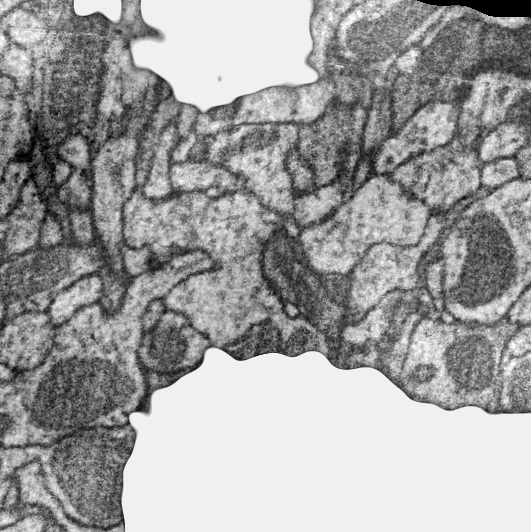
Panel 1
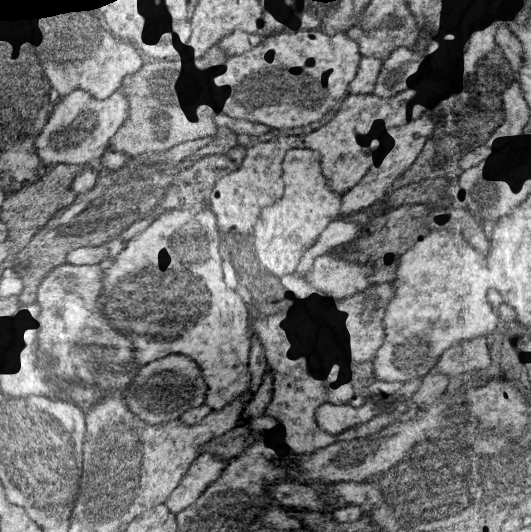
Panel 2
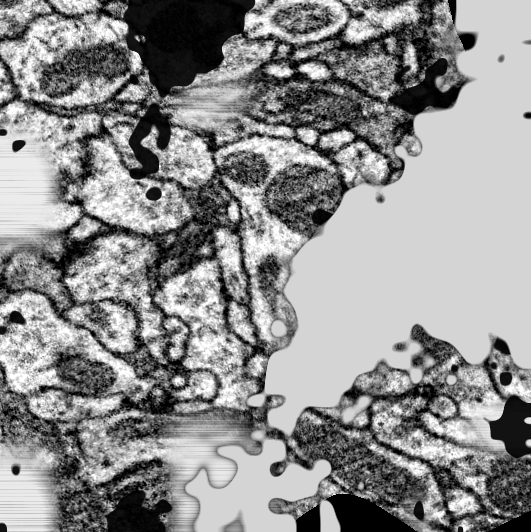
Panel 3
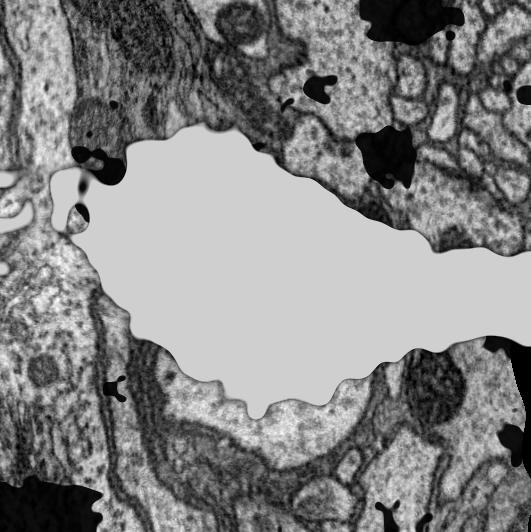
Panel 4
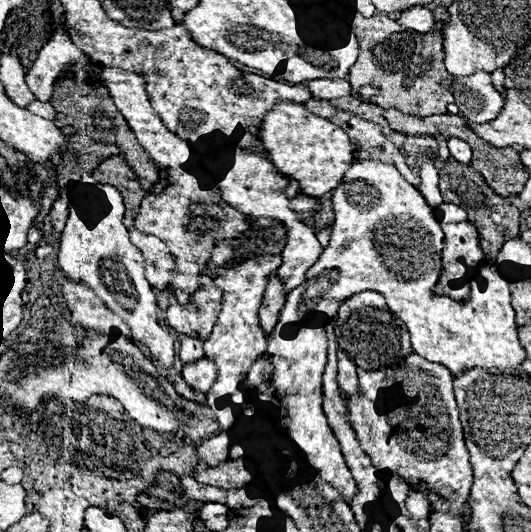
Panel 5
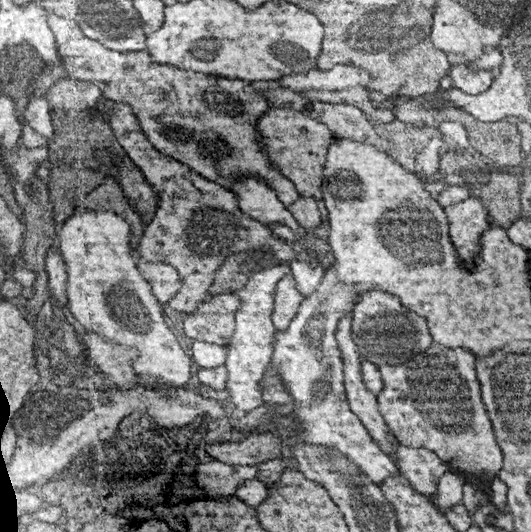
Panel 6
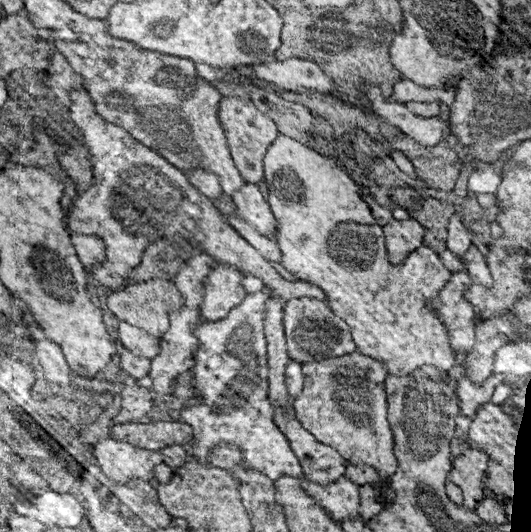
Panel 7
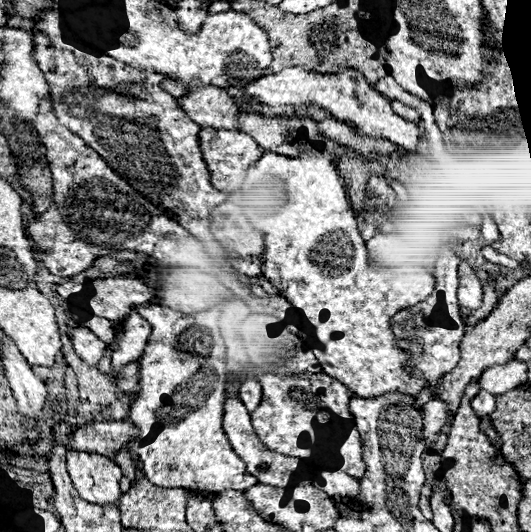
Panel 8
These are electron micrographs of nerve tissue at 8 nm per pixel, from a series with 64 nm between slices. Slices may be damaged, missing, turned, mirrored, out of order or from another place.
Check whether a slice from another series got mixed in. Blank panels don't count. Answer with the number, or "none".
4

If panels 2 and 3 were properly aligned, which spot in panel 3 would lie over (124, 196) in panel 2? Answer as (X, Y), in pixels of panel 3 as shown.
(284, 102)

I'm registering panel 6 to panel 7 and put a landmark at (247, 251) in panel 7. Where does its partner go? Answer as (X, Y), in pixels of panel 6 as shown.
(307, 255)

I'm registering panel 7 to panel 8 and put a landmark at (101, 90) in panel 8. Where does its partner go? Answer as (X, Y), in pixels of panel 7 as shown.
(135, 83)

